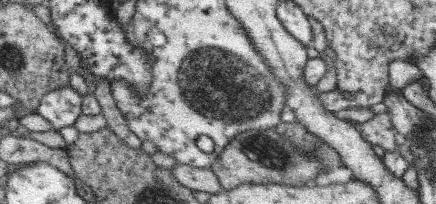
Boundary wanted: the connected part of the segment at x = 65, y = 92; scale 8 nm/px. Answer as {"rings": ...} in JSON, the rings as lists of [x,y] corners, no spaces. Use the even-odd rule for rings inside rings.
{"rings":[[[62,85],[50,91],[39,100],[37,114],[48,121],[51,132],[58,134],[61,129],[73,126],[83,113],[83,94],[70,85]]]}

